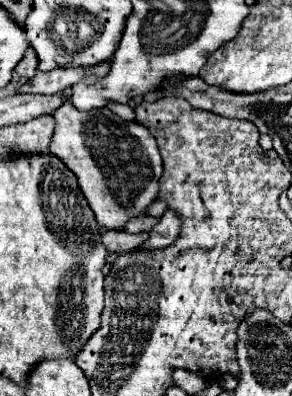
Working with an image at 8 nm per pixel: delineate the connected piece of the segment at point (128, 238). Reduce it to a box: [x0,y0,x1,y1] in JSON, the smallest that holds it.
[102,230,148,254]

